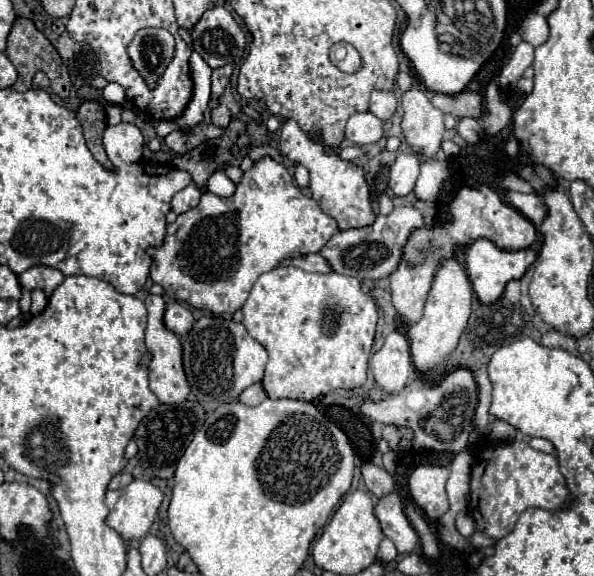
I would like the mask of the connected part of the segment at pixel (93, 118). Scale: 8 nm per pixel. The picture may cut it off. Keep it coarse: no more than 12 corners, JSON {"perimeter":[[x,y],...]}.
{"perimeter":[[86,101],[76,116],[94,159],[108,171],[102,147],[106,113],[96,101]]}

